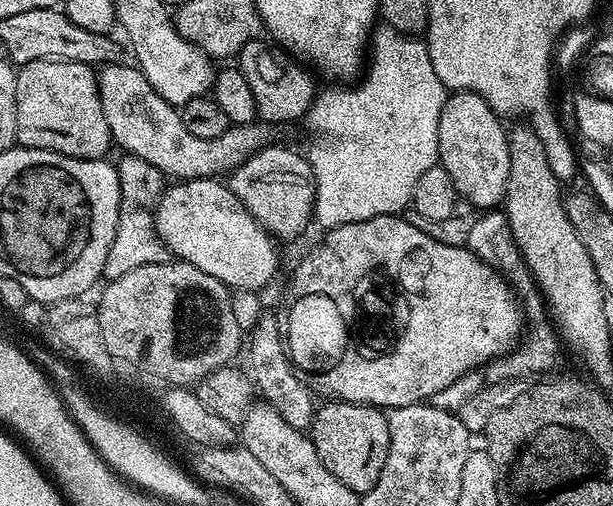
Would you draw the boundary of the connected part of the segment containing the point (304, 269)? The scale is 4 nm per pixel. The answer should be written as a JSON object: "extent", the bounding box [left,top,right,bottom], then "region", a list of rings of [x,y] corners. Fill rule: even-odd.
{"extent":[278,215,524,411],"region":[[[391,215],[389,217],[373,217],[367,221],[357,221],[356,223],[344,223],[343,225],[338,225],[334,229],[329,230],[325,234],[326,238],[299,263],[298,266],[294,269],[294,286],[291,287],[290,293],[294,297],[315,297],[314,306],[310,309],[310,321],[306,321],[306,309],[302,305],[294,305],[290,310],[287,311],[285,315],[279,316],[278,325],[279,331],[282,333],[283,347],[286,348],[286,353],[290,357],[290,362],[293,365],[294,369],[302,371],[306,365],[306,361],[322,361],[323,369],[310,369],[307,373],[304,373],[304,381],[306,385],[310,387],[315,394],[323,393],[323,398],[333,399],[335,401],[355,401],[358,405],[376,405],[381,407],[386,411],[393,411],[404,407],[405,405],[417,405],[419,403],[429,402],[431,399],[437,398],[440,391],[444,391],[447,387],[451,385],[452,382],[465,378],[467,376],[466,372],[469,369],[474,369],[477,365],[482,365],[485,361],[490,361],[493,357],[501,358],[503,355],[509,354],[514,348],[519,340],[518,332],[521,331],[522,325],[524,329],[524,317],[520,312],[520,301],[516,296],[515,290],[510,288],[510,282],[506,280],[502,274],[496,272],[495,269],[491,269],[488,263],[484,263],[477,257],[471,249],[466,248],[465,245],[462,246],[448,246],[447,244],[438,243],[436,239],[432,239],[431,236],[426,235],[424,231],[420,231],[418,227],[414,227],[411,223],[405,221],[402,215]]]}

